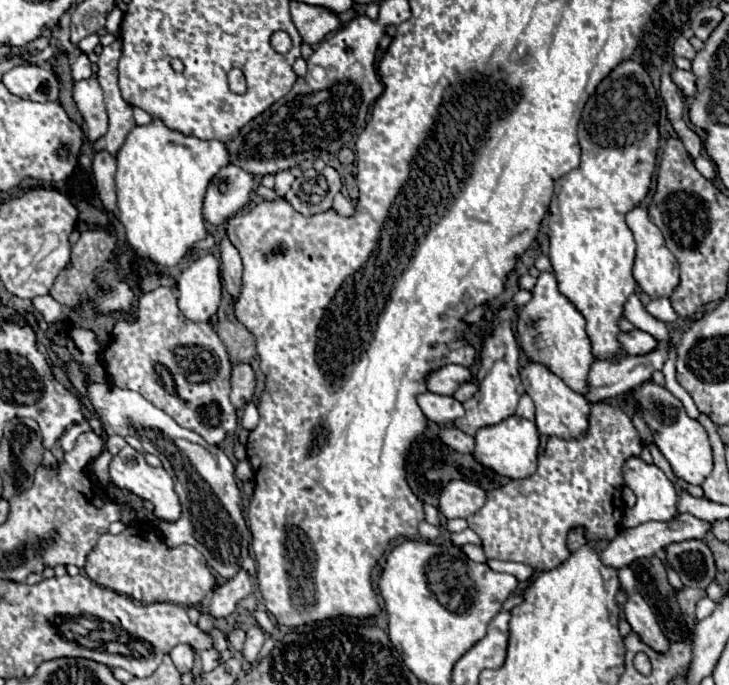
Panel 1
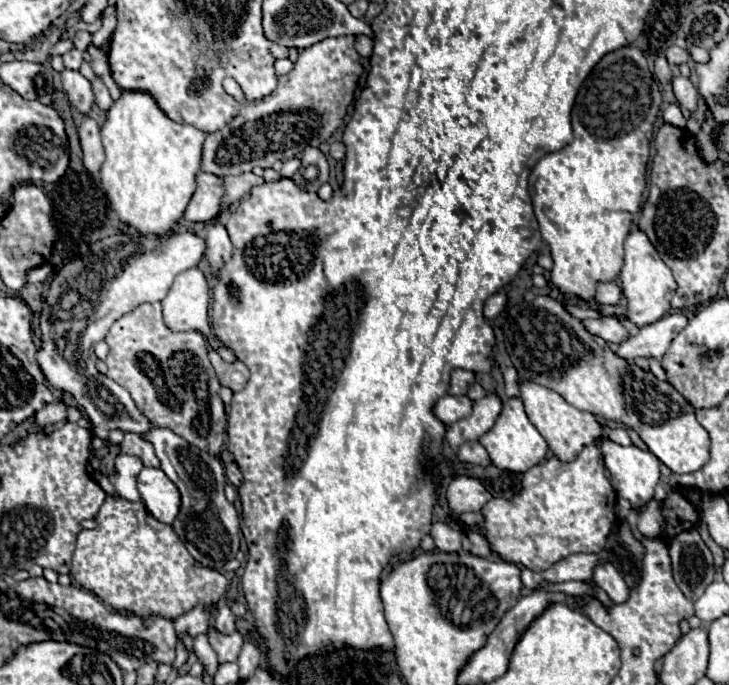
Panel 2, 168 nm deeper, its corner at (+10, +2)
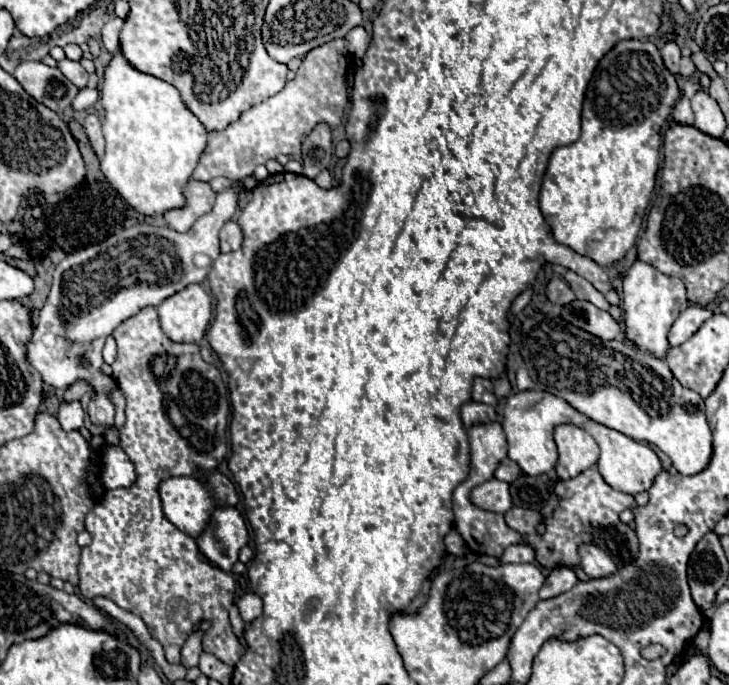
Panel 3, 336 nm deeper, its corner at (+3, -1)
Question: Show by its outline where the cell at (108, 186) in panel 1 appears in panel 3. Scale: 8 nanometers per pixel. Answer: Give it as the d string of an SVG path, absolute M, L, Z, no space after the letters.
M87 115L83 127L85 127L85 133L87 133L87 137L89 137L89 141L91 141L97 157L103 157L103 153L105 153L105 141L103 141L103 133L101 133L101 121L95 115Z

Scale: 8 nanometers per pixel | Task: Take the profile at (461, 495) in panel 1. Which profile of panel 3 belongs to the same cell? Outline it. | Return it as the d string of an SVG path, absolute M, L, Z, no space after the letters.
M489 479L483 485L475 487L471 491L471 499L477 507L493 511L493 513L505 513L513 507L509 483L499 481L499 479Z

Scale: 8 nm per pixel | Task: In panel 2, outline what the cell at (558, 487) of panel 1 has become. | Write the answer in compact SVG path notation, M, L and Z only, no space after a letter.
M604 438L584 446L582 452L570 462L562 462L556 456L552 456L532 466L528 472L524 472L520 492L516 492L508 500L506 498L488 500L480 510L480 514L484 516L480 528L484 530L484 536L490 544L490 552L498 554L506 562L522 564L534 572L544 572L548 570L548 566L564 560L570 554L600 552L612 530L612 524L616 522L616 514L614 514L616 492L604 472L602 454L600 454L602 440Z

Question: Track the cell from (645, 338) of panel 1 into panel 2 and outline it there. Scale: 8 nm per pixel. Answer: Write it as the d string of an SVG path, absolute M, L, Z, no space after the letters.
M602 316L598 320L584 320L584 326L590 334L604 338L608 344L620 344L630 336L630 332L624 328L624 324L618 318L608 318Z

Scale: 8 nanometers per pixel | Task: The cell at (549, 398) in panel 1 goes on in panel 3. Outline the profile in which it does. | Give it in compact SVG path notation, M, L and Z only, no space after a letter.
M559 425L555 429L555 443L559 447L559 461L555 467L559 481L577 477L599 459L599 447L595 439L581 427Z

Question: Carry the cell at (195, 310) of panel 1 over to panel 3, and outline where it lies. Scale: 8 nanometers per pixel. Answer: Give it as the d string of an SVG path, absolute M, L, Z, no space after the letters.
M189 285L157 307L163 333L175 343L199 343L211 319L211 299L201 285Z

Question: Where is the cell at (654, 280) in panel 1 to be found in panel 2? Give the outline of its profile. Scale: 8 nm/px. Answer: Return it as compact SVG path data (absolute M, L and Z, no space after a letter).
M632 228L624 240L624 268L620 272L622 280L622 292L628 300L628 320L636 326L646 326L656 320L660 320L664 314L670 312L670 300L676 292L676 282L672 276L672 270L662 262L662 258L656 254L656 248L652 242L648 242L648 236L640 228Z

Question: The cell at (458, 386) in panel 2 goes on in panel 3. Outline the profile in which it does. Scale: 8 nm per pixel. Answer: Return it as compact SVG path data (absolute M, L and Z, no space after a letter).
M481 377L475 379L475 383L473 383L473 401L487 403L487 405L493 405L493 407L499 405L499 399L493 395L491 379L481 379Z

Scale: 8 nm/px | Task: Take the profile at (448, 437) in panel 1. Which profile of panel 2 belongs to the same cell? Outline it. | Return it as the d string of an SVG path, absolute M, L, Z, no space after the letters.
M464 442L458 448L458 458L462 462L472 462L472 464L482 464L482 466L490 464L490 458L488 458L486 450L478 442Z

